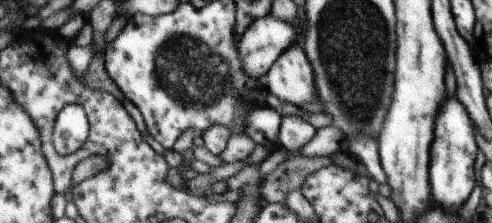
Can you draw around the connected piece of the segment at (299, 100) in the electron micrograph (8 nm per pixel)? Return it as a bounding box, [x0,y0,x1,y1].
[265,44,317,107]

